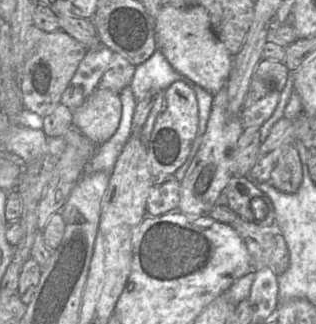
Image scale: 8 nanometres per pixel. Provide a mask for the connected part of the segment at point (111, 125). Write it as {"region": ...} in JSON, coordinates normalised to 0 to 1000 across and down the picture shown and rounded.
{"region":[[[307,272],[256,330],[231,343],[231,392],[313,451],[364,414],[383,355],[380,290]]]}

